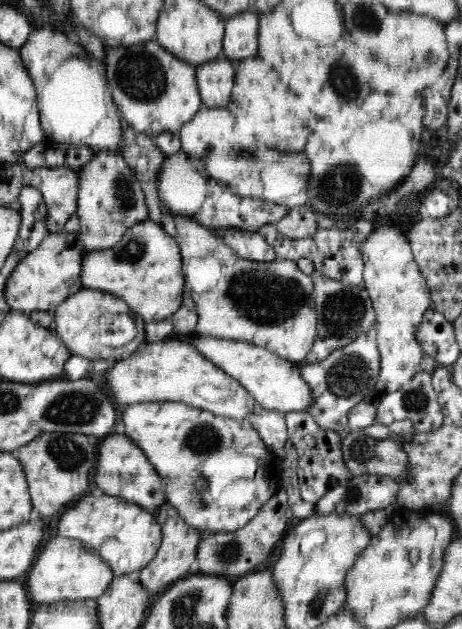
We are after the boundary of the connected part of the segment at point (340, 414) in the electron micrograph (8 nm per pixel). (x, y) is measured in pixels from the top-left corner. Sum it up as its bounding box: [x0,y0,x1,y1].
[300,328,380,438]

